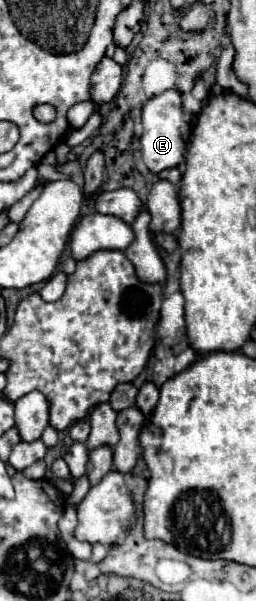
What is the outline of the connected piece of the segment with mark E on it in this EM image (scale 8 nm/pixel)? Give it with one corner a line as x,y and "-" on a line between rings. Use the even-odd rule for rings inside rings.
168,89
148,99
142,107
142,123
144,123
144,131
142,131
140,143
142,143
142,159
146,167
152,173
160,173
162,169
176,167
184,157
184,145
186,145
184,137
188,131
188,123
182,119
180,93
176,89

